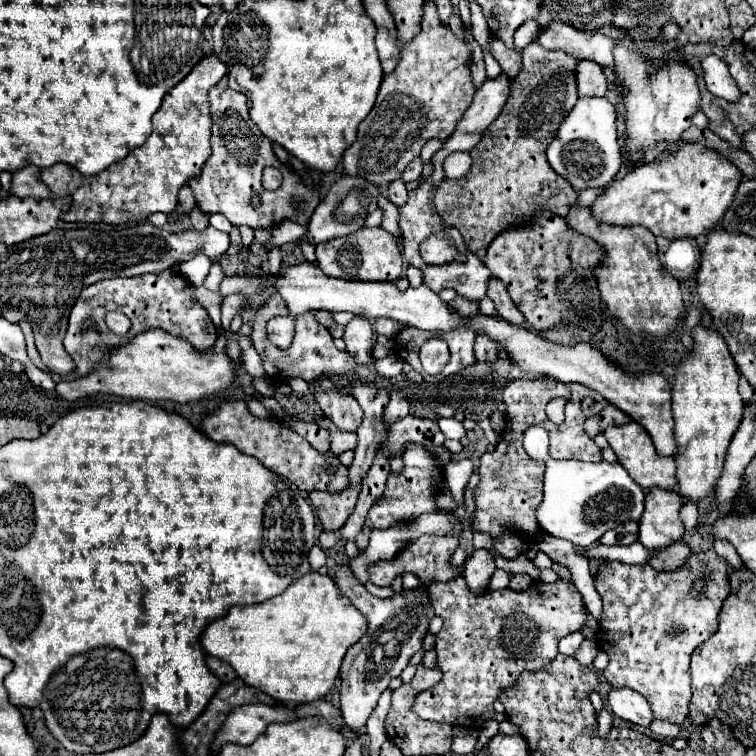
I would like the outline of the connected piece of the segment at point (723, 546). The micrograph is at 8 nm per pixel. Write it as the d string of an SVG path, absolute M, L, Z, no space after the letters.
M714 541L714 551L732 567L732 569L744 569L742 559L738 557L736 549L728 541Z

